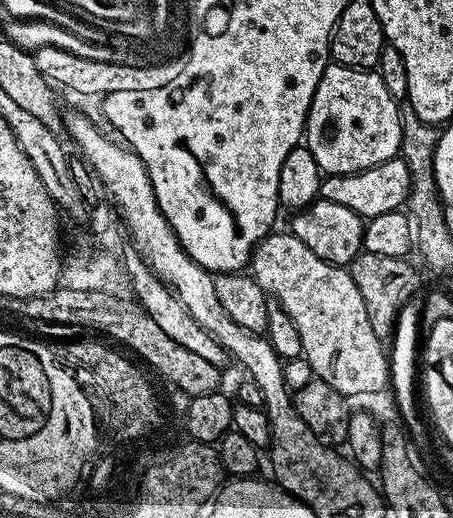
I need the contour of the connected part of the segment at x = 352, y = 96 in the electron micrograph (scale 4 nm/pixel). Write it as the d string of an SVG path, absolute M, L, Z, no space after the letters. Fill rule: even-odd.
M330 63L323 78L319 78L315 98L311 98L303 144L311 150L311 154L315 154L315 162L321 167L322 173L330 176L362 172L371 166L379 166L379 162L394 159L401 150L401 109L387 86L383 86L380 72Z

